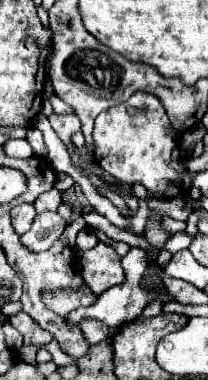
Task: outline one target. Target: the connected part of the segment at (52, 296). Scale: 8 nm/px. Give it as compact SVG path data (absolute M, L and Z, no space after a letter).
M84 282L76 290L42 290L42 300L52 312L66 316L78 306L92 306L98 300L98 294L92 294L92 290L88 290L88 284Z

